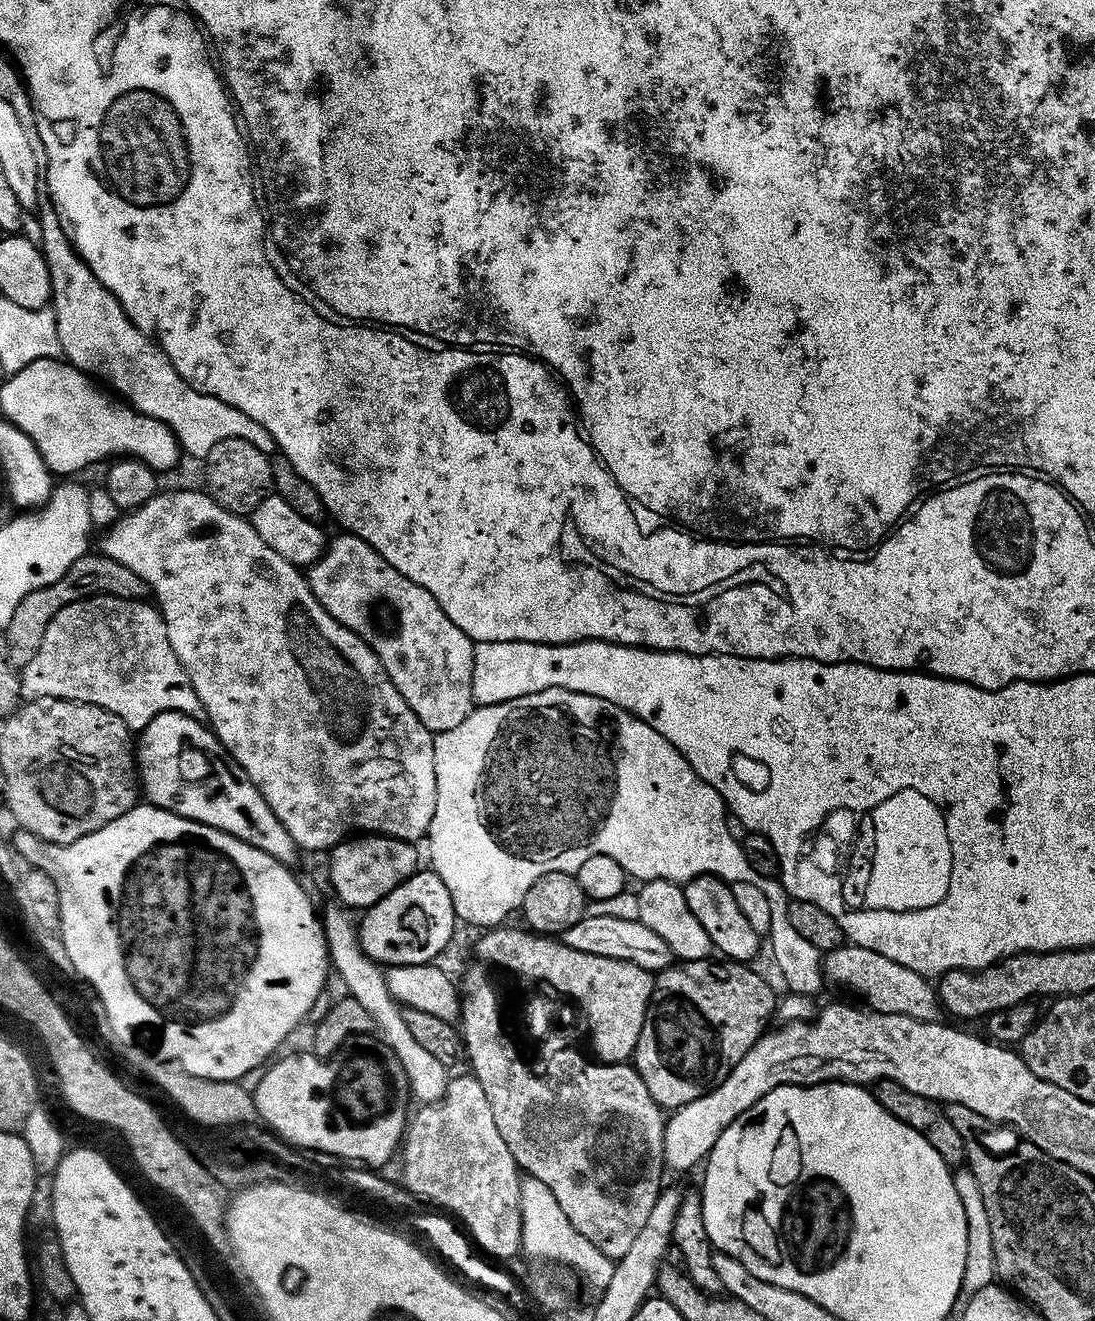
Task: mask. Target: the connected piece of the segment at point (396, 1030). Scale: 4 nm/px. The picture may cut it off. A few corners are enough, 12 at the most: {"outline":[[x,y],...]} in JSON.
{"outline":[[345,909],[320,912],[329,961],[403,1066],[411,1097],[441,1097],[447,1065],[416,1040]]}

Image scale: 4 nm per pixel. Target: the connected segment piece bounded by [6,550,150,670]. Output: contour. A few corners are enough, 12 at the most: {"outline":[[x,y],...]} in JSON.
{"outline":[[92,550],[30,590],[6,625],[23,670],[50,618],[91,596],[149,599],[130,566]]}

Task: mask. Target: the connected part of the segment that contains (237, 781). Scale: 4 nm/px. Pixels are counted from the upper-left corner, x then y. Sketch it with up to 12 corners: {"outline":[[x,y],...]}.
{"outline":[[158,714],[136,771],[155,808],[283,864],[286,826],[203,720]]}

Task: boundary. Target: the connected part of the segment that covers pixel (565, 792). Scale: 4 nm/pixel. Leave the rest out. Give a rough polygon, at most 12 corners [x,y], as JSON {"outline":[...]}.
{"outline":[[547,688],[434,739],[457,917],[551,872],[750,882],[787,991],[822,952],[658,730]]}

